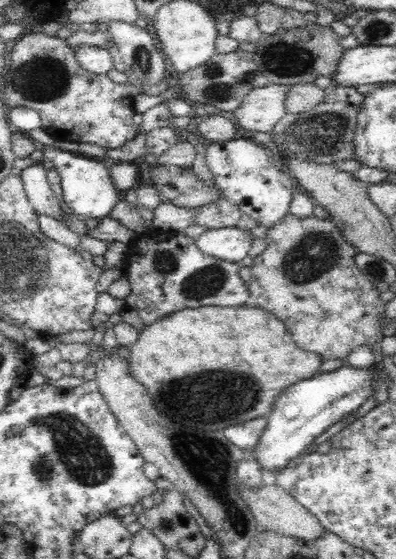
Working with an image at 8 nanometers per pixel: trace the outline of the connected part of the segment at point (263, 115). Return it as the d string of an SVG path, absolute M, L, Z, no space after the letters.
M270 84L250 90L236 108L234 118L241 128L249 132L271 132L276 123L287 113L286 96L290 85Z

